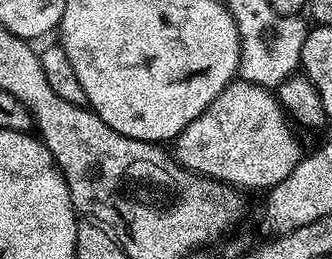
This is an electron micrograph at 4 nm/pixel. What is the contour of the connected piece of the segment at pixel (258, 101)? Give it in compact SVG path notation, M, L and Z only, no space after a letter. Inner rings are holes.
M239 78L228 84L225 90L221 90L221 94L213 98L211 105L197 118L193 118L193 122L189 122L187 129L174 141L173 155L189 171L212 176L215 180L221 180L240 190L270 190L274 184L289 178L289 174L293 174L293 166L297 166L297 162L305 155L305 149L299 145L298 138L291 133L287 122L289 120L283 105L279 103L278 95L272 89L262 88L260 84L250 84L249 81Z

